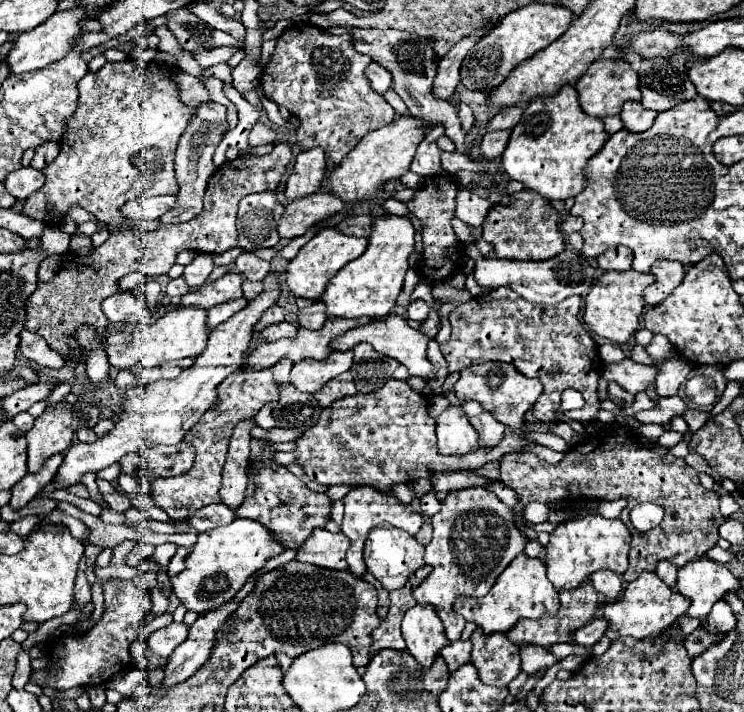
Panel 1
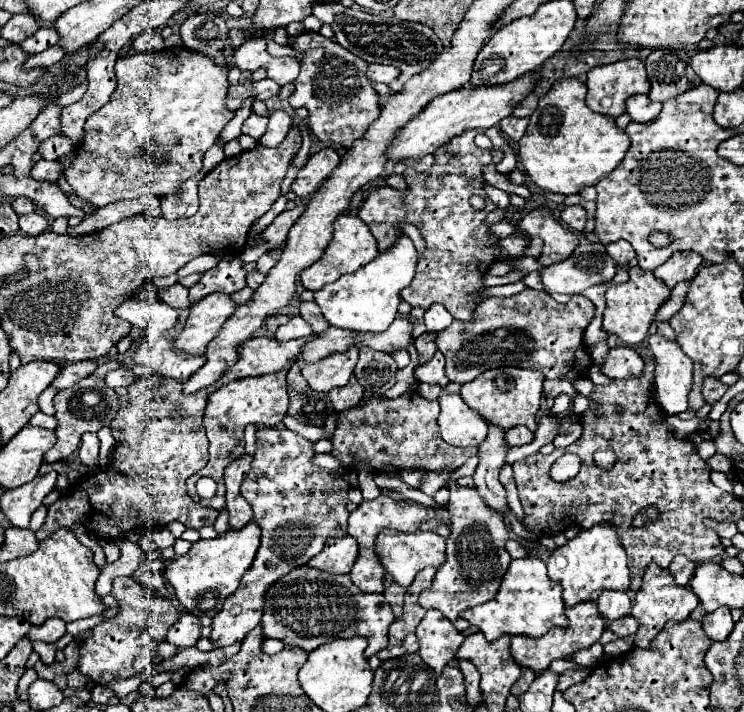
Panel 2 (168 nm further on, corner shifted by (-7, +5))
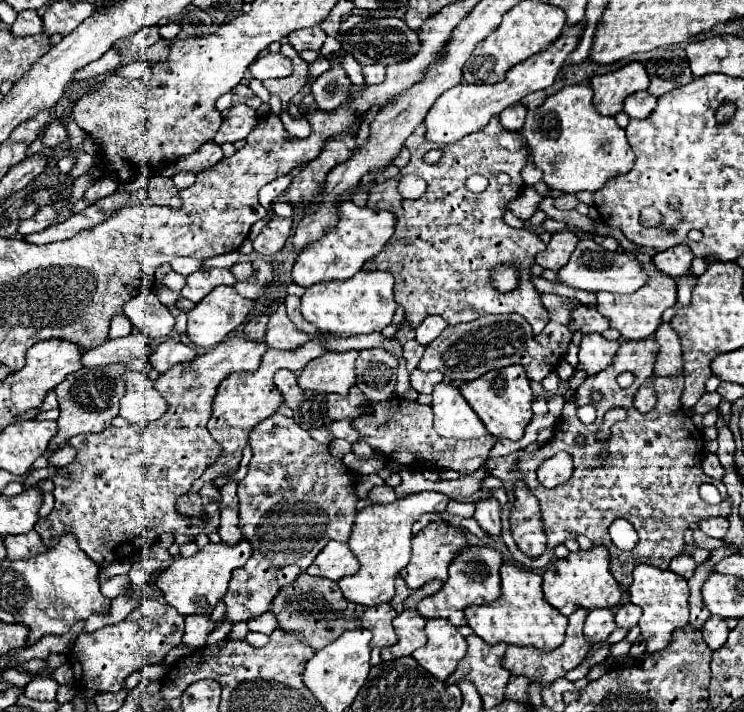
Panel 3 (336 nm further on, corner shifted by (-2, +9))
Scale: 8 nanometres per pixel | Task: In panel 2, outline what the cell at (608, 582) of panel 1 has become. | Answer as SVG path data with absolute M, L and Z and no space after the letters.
M602 592L598 600L598 610L600 616L608 622L614 622L622 616L630 614L630 598L626 592Z

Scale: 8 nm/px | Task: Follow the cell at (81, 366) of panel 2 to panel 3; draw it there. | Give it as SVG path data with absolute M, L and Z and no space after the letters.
M129 334L125 338L117 340L107 340L105 344L89 350L81 358L83 368L93 368L93 366L105 366L113 362L131 362L135 358L149 358L149 340L141 334Z

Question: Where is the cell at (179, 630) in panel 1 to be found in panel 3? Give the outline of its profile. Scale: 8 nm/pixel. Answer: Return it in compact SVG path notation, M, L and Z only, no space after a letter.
M185 616L185 632L183 632L183 644L185 646L203 646L209 632L215 628L215 622L209 616Z

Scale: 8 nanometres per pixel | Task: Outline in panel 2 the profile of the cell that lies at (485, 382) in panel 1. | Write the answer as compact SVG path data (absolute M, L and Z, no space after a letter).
M492 368L478 376L476 380L462 386L462 400L478 412L490 424L500 426L502 430L510 430L514 426L526 426L532 432L536 430L536 412L540 408L542 398L542 382L544 376L538 370L522 370L522 368Z

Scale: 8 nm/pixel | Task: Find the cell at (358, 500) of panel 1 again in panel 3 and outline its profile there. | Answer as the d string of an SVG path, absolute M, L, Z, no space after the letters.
M419 492L413 496L399 498L391 504L369 504L363 510L359 510L347 544L357 556L361 568L357 574L339 580L339 588L343 590L345 598L363 606L389 602L395 594L395 586L393 586L395 576L403 566L409 564L413 522L425 512L437 512L437 514L445 512L447 500L449 498L441 492Z

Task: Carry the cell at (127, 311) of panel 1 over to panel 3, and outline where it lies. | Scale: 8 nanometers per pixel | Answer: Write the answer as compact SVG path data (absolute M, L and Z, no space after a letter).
M145 292L129 300L129 304L125 304L125 316L149 338L167 336L175 326L173 314L153 292Z

